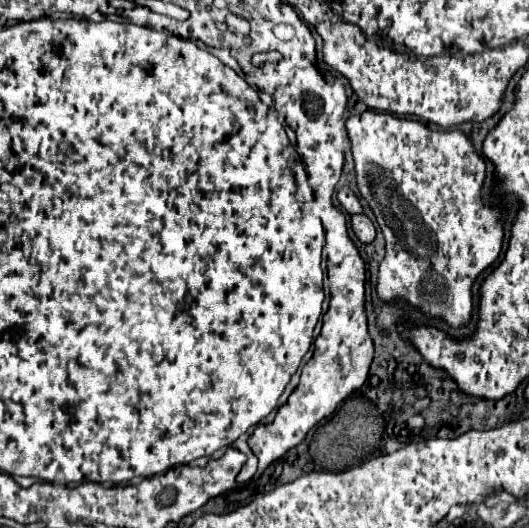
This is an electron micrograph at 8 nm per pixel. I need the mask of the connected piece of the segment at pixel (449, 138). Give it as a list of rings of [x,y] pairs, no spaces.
[[[375,110],[349,116],[345,126],[355,160],[357,188],[371,206],[387,242],[385,260],[381,260],[377,276],[379,300],[407,302],[429,318],[443,320],[451,328],[467,326],[473,312],[471,288],[477,276],[497,260],[507,216],[503,208],[491,208],[483,202],[481,188],[487,174],[483,156],[461,130],[429,130],[417,120],[377,114]]]

